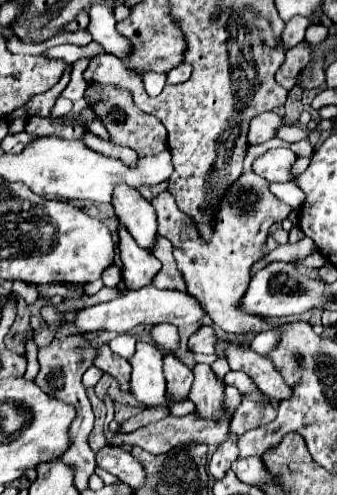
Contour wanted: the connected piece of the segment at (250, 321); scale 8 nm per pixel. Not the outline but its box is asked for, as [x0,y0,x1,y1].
[151,138,313,334]

